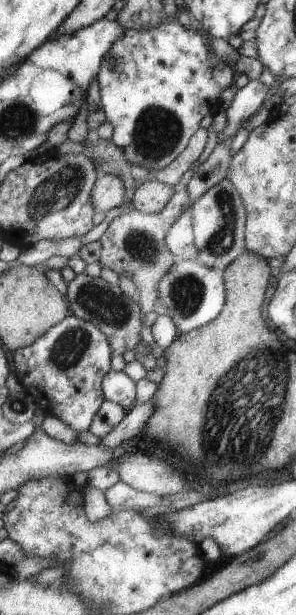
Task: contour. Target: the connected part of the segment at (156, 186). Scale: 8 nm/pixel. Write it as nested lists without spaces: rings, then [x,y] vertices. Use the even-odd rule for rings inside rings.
[[[146,180],[134,193],[132,207],[144,214],[158,213],[170,201],[177,189],[156,180]]]

